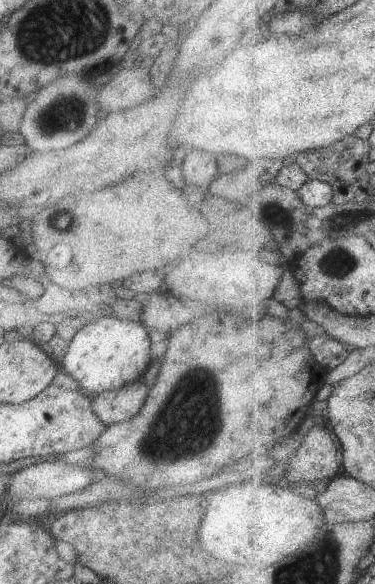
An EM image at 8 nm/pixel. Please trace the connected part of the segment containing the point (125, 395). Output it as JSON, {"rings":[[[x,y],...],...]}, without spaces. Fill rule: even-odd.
{"rings":[[[141,378],[129,382],[113,391],[90,397],[90,408],[96,418],[108,426],[124,422],[138,414],[148,394],[148,386]]]}

